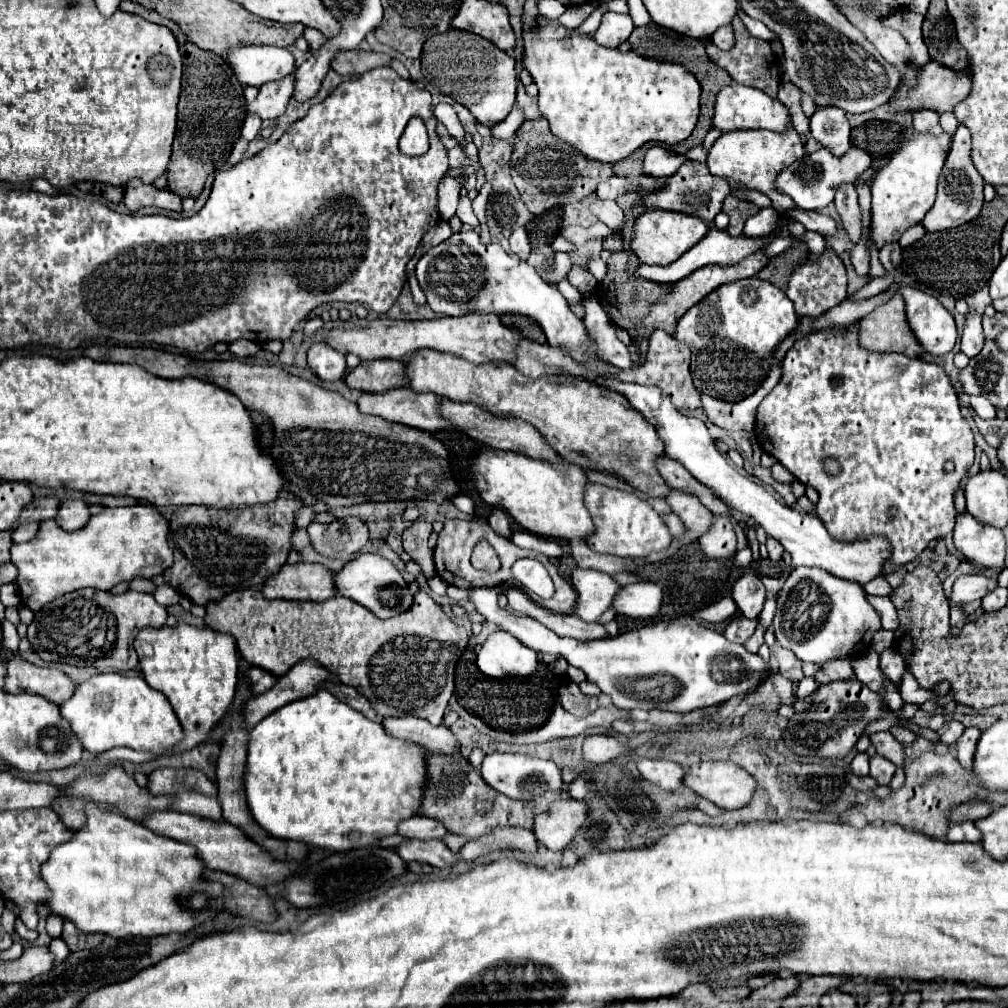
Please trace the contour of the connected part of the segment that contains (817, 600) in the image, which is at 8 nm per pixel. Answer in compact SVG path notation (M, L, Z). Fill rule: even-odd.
M795 568L777 594L775 638L799 660L821 664L833 658L851 658L871 650L871 638L881 630L881 618L869 604L863 586L837 578L821 568Z

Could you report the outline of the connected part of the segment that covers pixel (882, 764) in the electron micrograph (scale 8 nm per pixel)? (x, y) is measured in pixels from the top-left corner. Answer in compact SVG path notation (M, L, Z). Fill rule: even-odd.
M875 754L869 762L871 762L869 776L875 778L879 786L887 786L891 782L893 774L895 774L895 764L889 762L889 760L885 760L885 758L881 758L879 754Z

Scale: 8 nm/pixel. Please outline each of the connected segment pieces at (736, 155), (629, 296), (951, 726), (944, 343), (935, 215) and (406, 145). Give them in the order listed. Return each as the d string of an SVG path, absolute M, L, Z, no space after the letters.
M791 128L785 134L775 134L767 130L737 130L737 132L725 132L721 134L709 154L707 154L707 168L713 176L727 178L735 184L743 184L751 190L763 192L772 202L772 207L783 214L791 208L796 208L793 200L785 194L780 193L775 186L777 174L781 174L783 168L793 164L795 160L805 156L805 146L801 136Z
M619 250L619 252L613 252L611 258L607 260L607 274L597 284L595 294L597 294L597 300L601 302L603 310L609 314L611 322L615 322L615 326L619 326L619 328L625 328L629 332L633 344L637 344L639 354L645 354L647 346L649 346L649 334L653 330L661 328L661 330L673 334L677 320L691 306L695 306L699 300L703 300L711 290L719 288L725 282L735 282L735 280L741 280L741 278L751 278L767 262L769 262L769 258L765 260L765 252L757 250L755 254L743 258L741 262L737 262L733 266L705 266L705 268L699 268L693 274L685 276L679 282L659 284L659 282L651 282L647 278L641 278L637 274L627 274L625 272L625 268L627 268L627 252Z
M957 720L945 722L945 724L937 730L939 742L943 742L943 744L947 744L947 746L953 746L953 744L959 740L959 736L963 734L963 730L965 730L965 726L963 726L961 722L957 722Z
M897 286L891 294L895 292L903 294L909 326L921 346L935 356L951 352L957 342L957 326L951 312L935 296L911 286Z
M959 124L953 142L951 142L951 152L945 160L945 166L939 174L939 186L937 186L937 200L933 204L933 208L925 214L923 218L923 228L927 232L941 232L941 230L951 230L957 228L961 224L971 222L973 218L977 218L977 214L981 212L983 206L983 178L981 174L977 174L973 162L971 162L971 134L969 130Z
M413 118L407 124L407 128L399 140L399 150L409 156L421 156L421 154L425 154L425 150L429 150L427 130L425 130L425 124L419 122L419 118Z

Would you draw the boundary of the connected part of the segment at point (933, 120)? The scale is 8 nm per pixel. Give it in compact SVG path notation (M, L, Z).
M927 108L913 112L913 126L917 132L929 132L933 136L939 136L943 132L939 126L939 114Z

